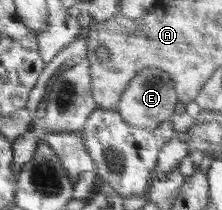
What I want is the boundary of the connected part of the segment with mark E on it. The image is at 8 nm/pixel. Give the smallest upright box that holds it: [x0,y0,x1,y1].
[116,67,178,131]

